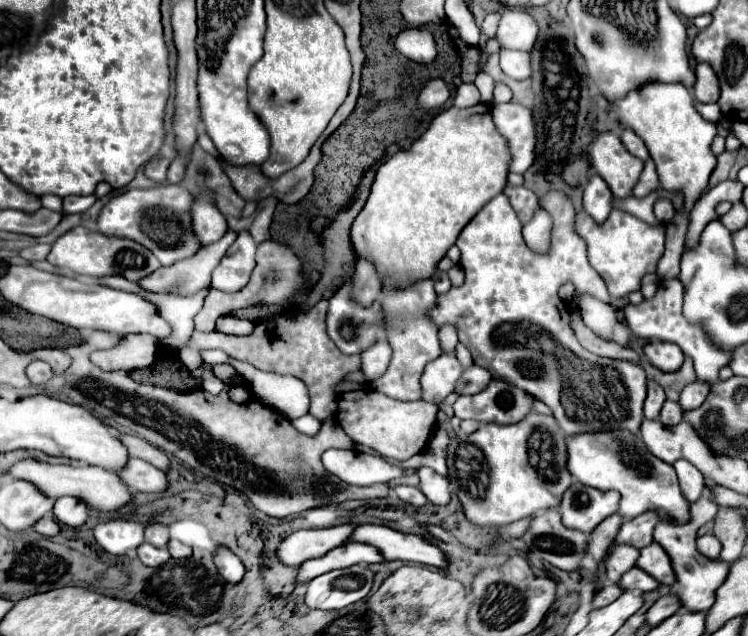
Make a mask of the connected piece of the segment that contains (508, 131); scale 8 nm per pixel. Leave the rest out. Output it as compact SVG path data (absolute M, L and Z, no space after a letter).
M503 103L493 105L493 119L499 133L509 139L509 149L513 155L509 171L523 173L523 169L527 169L527 155L535 155L537 145L533 111L523 105Z

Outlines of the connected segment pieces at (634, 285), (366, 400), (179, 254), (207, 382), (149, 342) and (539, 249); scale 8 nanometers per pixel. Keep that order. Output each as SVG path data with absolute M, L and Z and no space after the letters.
M613 209L603 227L595 227L595 223L589 215L579 215L577 231L587 241L589 263L607 283L611 297L625 297L631 291L639 291L639 283L641 283L643 275L655 273L657 261L663 255L665 229L661 225L651 227L621 209Z
M349 391L339 399L337 423L355 441L371 447L383 457L395 461L407 461L427 447L431 429L437 421L439 407L427 401L397 401L377 391Z
M155 185L151 189L131 189L113 197L97 217L97 231L109 237L133 239L147 247L163 267L173 265L179 259L191 257L201 249L201 243L191 223L193 195L181 185Z
M201 363L203 365L203 377L201 377L201 387L205 389L205 391L209 391L209 393L221 393L221 389L223 389L223 383L213 375L213 371L211 371L211 367L207 365L207 363Z
M127 335L115 347L93 352L93 363L104 371L145 369L155 361L159 339L153 335Z
M537 211L535 217L523 227L523 239L535 253L547 253L551 247L551 229L553 221L547 211Z

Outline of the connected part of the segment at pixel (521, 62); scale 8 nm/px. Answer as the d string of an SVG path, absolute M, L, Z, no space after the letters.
M501 49L501 69L513 79L527 79L531 75L531 53Z

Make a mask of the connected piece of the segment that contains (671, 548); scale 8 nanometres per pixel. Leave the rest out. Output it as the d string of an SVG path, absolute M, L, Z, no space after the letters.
M701 497L697 503L693 503L689 507L689 521L687 523L659 521L655 527L655 541L671 555L675 575L677 575L677 583L671 593L675 593L681 599L681 605L689 611L709 611L711 605L715 603L715 591L719 589L719 585L723 585L723 581L729 573L729 565L725 561L707 559L705 555L699 553L697 543L695 543L699 527L703 527L707 521L713 521L713 517L717 515L717 509L719 507L709 497Z

